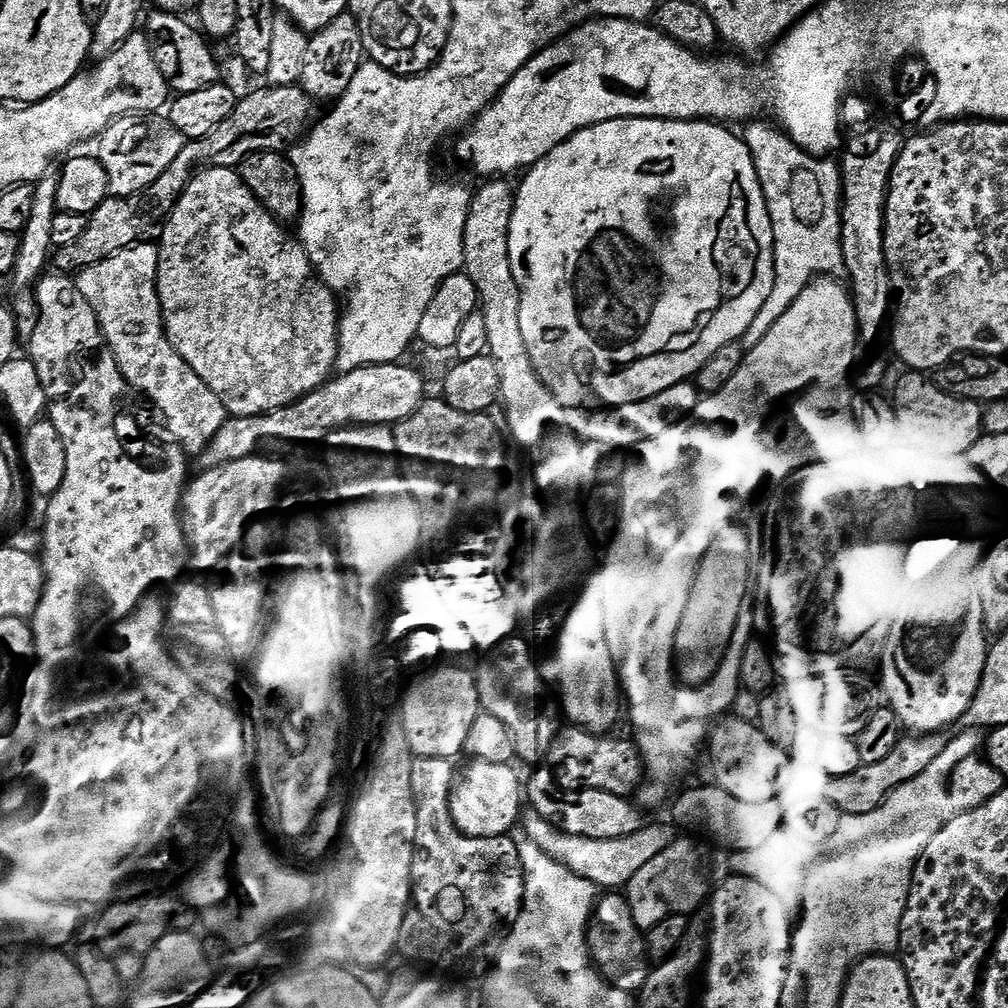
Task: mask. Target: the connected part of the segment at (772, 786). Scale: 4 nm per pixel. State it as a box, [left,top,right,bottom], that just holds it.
[710,718,790,802]

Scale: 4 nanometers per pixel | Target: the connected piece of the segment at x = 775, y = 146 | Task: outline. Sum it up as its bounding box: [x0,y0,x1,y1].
[742,122,844,349]

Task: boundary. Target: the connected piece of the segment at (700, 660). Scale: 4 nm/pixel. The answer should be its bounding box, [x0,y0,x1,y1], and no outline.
[674,522,752,686]

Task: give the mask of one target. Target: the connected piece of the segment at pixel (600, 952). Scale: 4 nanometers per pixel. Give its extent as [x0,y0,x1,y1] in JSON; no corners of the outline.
[588,894,650,993]

